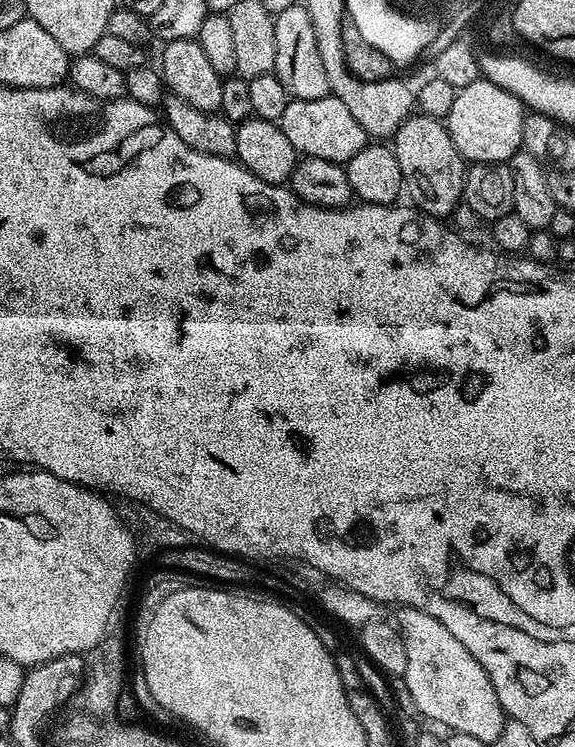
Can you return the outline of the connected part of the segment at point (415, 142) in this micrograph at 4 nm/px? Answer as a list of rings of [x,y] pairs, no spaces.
[[[413,114],[398,126],[395,136],[391,137],[391,147],[398,158],[398,166],[404,179],[403,191],[409,196],[411,203],[425,212],[427,216],[437,218],[451,217],[464,198],[464,169],[466,161],[462,153],[454,146],[444,120],[436,120],[433,116]]]

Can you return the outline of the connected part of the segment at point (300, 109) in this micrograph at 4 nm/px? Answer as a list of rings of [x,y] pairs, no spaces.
[[[331,94],[313,100],[289,99],[286,111],[278,123],[286,138],[290,138],[290,146],[294,146],[301,157],[326,158],[335,164],[347,165],[348,160],[370,142],[366,130],[358,126],[350,110],[337,96]]]

